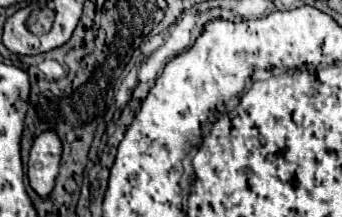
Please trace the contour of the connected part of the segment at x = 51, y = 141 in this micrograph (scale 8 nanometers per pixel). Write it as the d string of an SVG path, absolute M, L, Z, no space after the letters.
M55 130L41 132L33 142L29 158L29 182L41 198L47 198L55 186L61 150L61 138Z

